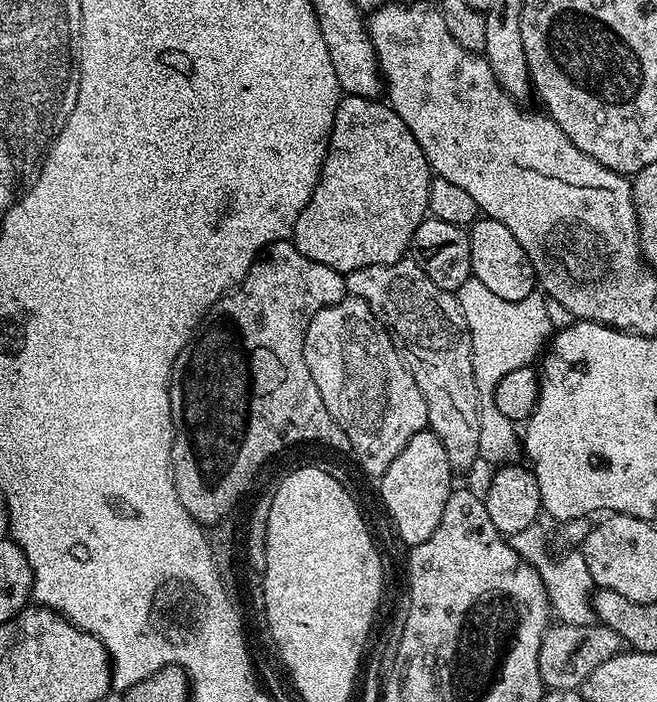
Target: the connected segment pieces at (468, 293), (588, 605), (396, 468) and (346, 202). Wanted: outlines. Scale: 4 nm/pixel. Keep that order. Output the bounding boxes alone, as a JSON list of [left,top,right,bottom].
[[455,276,553,466],[508,523,595,625],[378,430,454,546],[291,95,434,274]]

